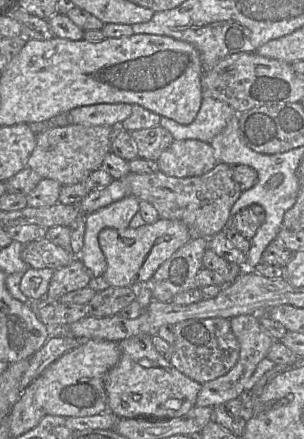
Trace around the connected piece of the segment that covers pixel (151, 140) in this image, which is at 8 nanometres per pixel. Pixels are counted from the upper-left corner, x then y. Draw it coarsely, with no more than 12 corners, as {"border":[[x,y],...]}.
{"border":[[161,125],[135,130],[138,157],[157,160],[174,141]]}

